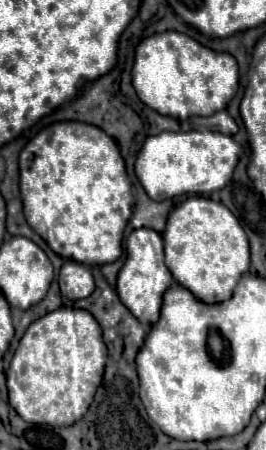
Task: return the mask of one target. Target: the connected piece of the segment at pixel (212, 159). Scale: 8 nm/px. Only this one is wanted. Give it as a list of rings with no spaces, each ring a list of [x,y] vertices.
[[[163,131],[147,137],[135,161],[135,173],[153,201],[173,199],[179,195],[209,195],[229,183],[239,157],[241,145],[229,135],[215,131]]]

